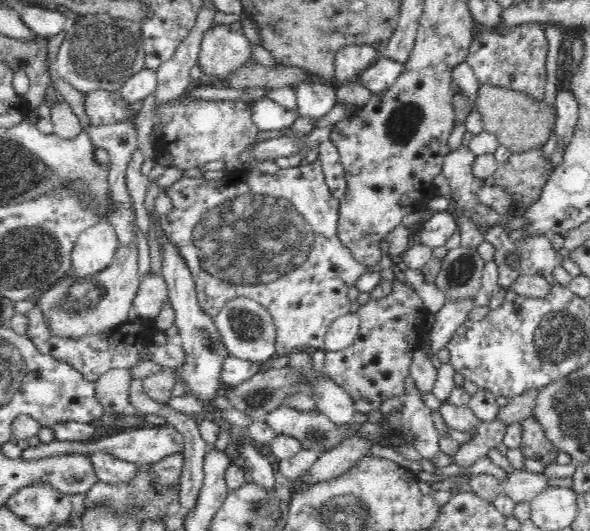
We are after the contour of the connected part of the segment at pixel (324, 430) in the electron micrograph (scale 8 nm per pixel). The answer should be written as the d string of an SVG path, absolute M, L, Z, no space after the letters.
M287 405L270 412L267 424L277 435L290 435L304 443L304 449L328 451L338 447L347 433L348 426L338 428L324 414L305 414Z

